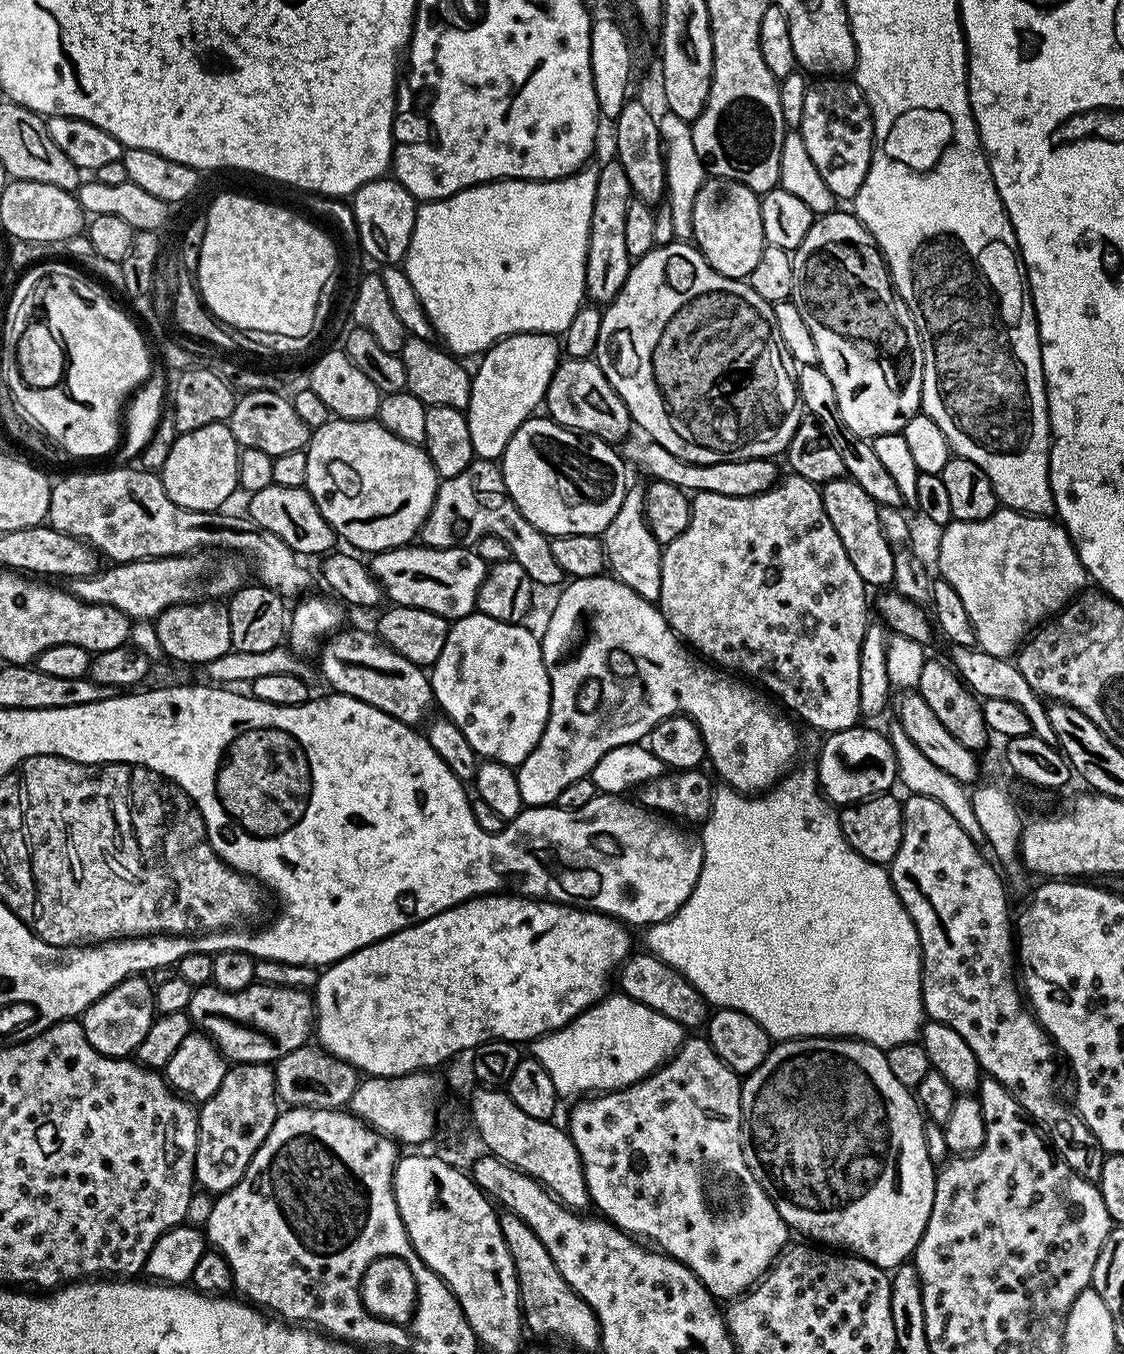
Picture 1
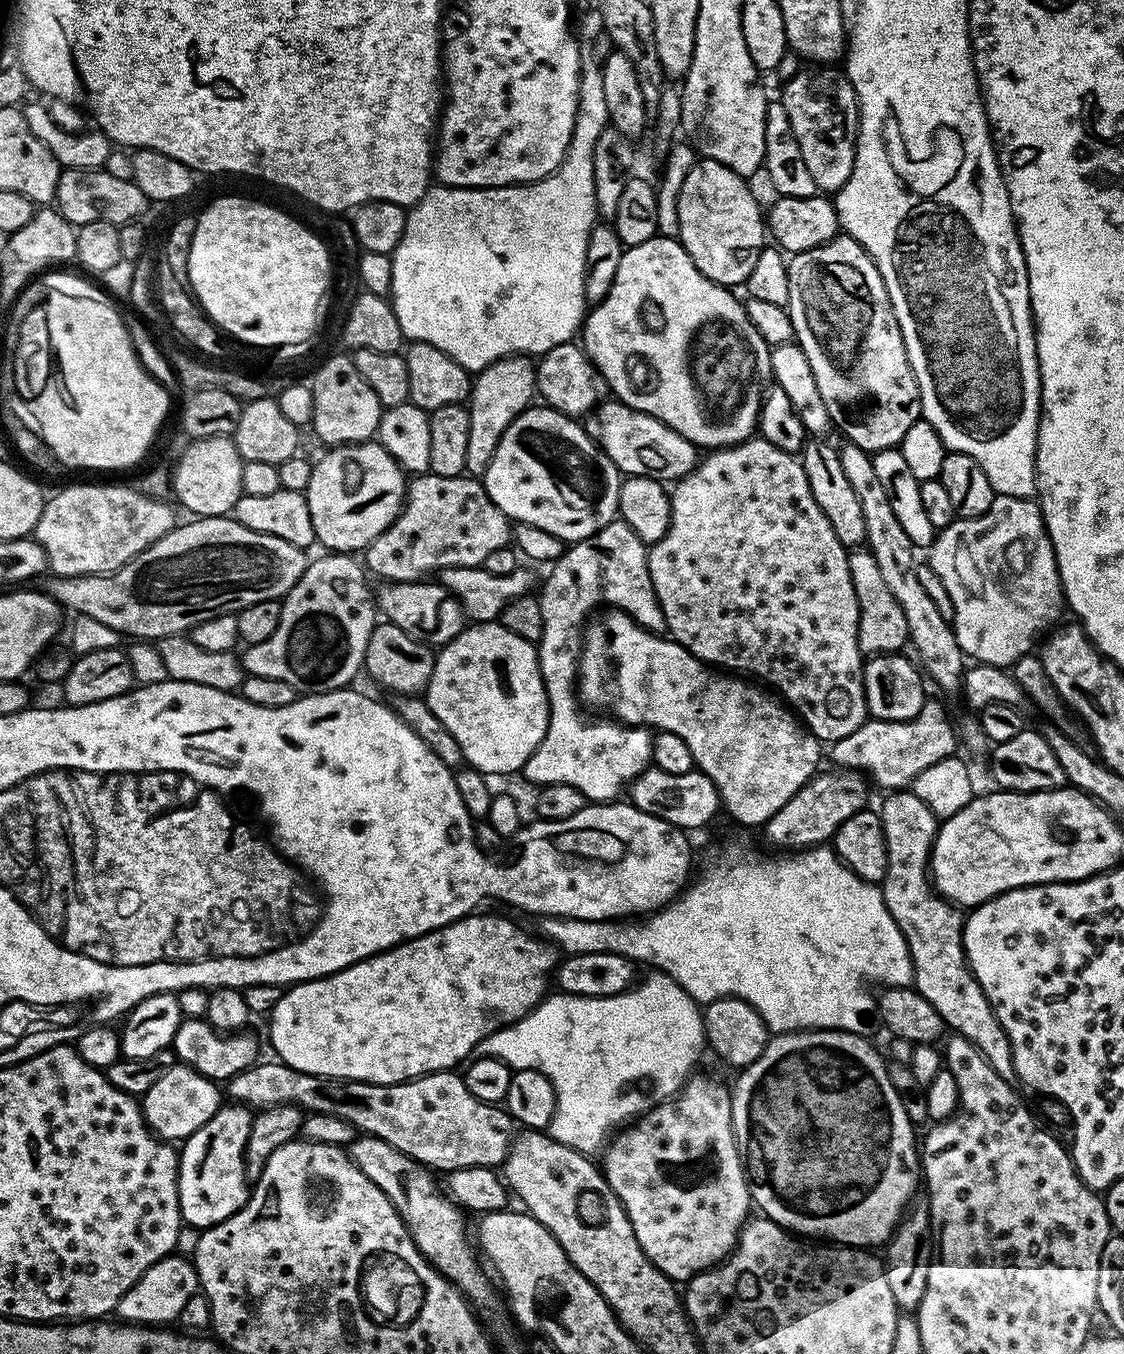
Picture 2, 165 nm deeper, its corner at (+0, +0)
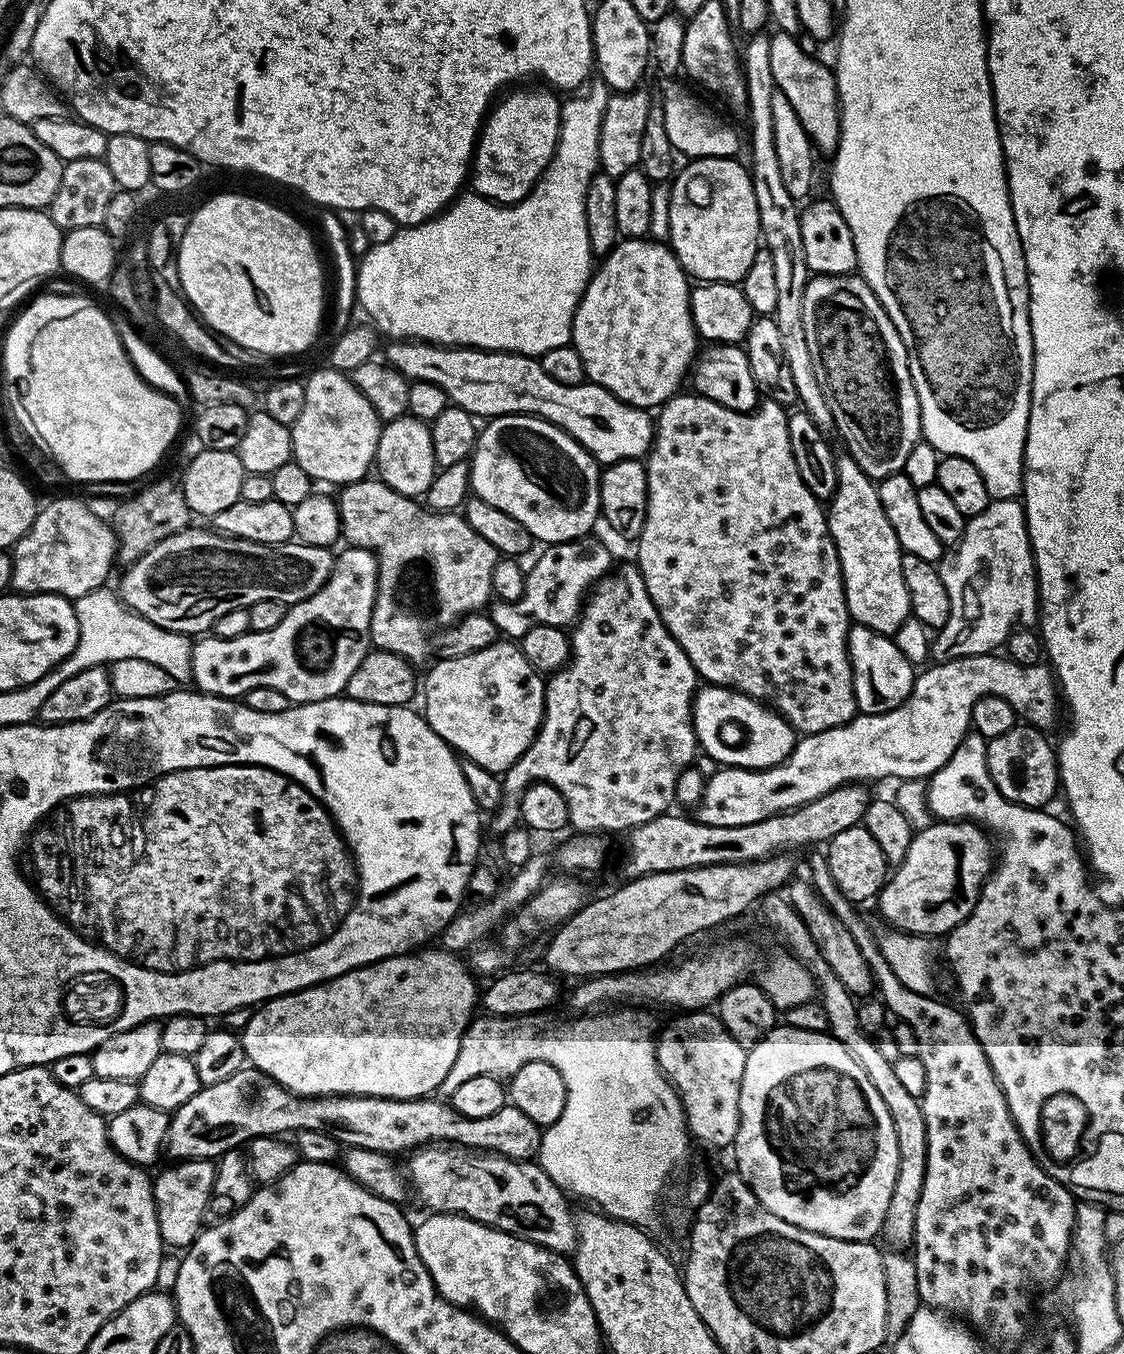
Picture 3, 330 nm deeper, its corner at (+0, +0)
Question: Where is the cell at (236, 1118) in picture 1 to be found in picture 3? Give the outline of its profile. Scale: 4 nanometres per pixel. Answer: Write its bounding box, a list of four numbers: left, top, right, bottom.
[152,1160,216,1250]

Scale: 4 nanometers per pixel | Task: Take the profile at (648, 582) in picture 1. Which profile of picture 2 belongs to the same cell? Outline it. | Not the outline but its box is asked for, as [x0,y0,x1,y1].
[522,518,665,802]

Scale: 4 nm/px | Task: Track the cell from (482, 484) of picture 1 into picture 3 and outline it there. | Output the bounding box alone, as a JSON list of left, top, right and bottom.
[335,478,498,662]

